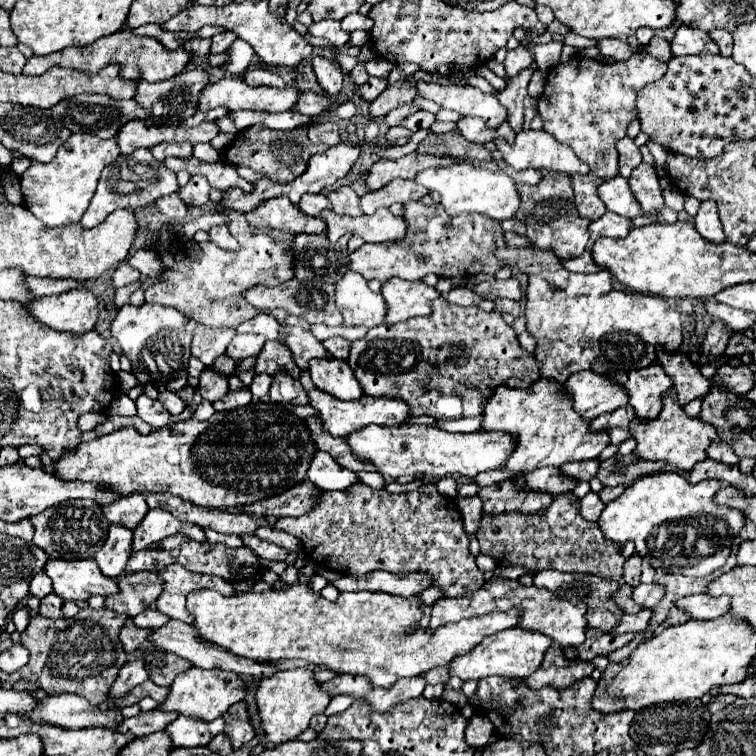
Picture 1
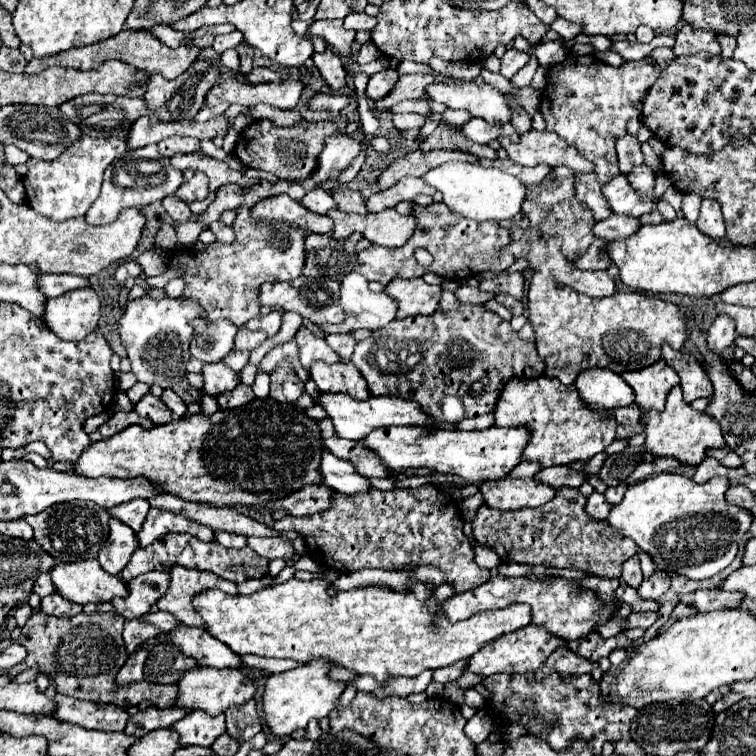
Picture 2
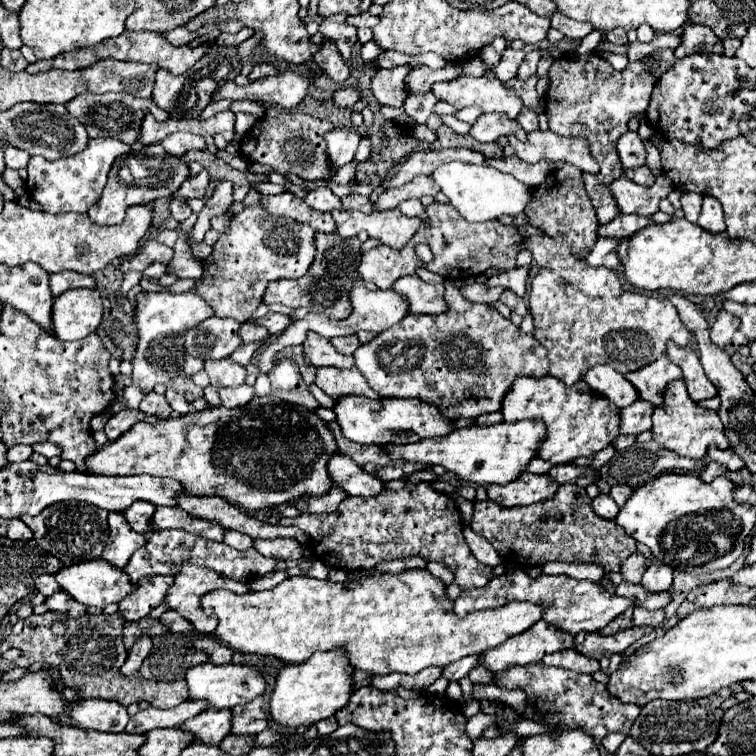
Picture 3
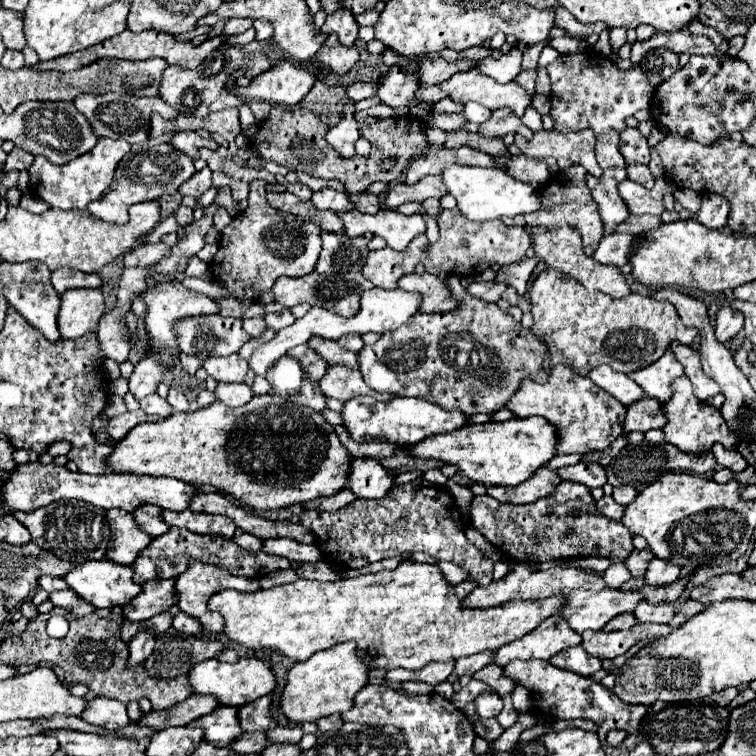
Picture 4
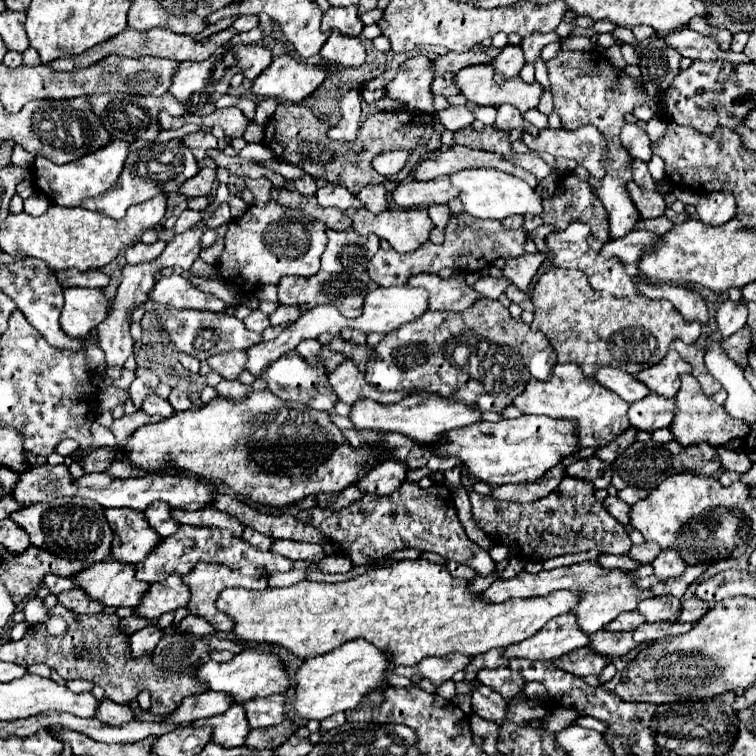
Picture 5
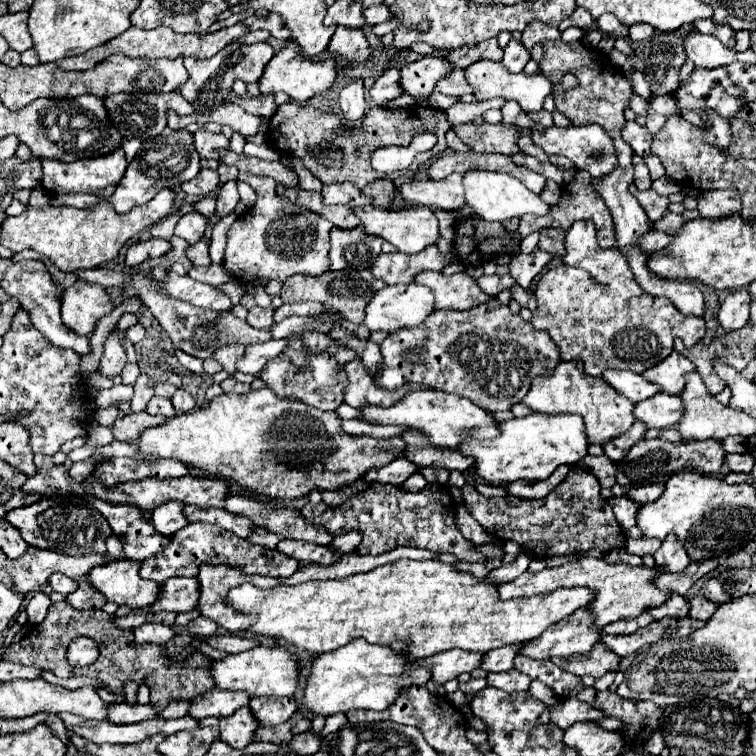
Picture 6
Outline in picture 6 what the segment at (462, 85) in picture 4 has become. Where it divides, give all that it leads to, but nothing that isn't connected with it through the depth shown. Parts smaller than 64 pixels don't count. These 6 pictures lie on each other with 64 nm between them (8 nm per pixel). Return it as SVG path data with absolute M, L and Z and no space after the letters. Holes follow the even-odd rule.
M480 60L472 66L466 68L466 80L474 86L474 96L478 100L490 100L490 98L506 98L506 100L516 100L526 112L538 112L542 110L542 104L548 96L554 94L554 84L548 76L536 72L536 74L512 74L508 72L508 68L504 68L500 62L494 60Z

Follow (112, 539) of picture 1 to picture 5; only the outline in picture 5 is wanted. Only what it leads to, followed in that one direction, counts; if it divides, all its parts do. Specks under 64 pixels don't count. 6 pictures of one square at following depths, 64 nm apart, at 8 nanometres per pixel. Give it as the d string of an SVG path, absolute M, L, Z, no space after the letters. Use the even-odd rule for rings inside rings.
M108 508L104 510L110 528L114 530L112 556L118 562L136 564L148 556L162 540L148 524L144 512L130 508Z

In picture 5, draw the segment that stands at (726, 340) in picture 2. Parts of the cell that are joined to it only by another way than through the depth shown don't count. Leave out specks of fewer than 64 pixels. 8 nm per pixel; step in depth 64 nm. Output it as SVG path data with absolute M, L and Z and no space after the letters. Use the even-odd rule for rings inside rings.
M724 300L716 310L716 322L722 332L722 338L728 338L736 330L744 328L746 316L748 316L748 308L746 308L744 300L738 300L738 302Z

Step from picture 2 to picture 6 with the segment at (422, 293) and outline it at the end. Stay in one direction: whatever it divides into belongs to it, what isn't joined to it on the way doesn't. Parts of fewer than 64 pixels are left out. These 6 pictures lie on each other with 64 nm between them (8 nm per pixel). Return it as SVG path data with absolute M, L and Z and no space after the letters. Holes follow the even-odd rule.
M420 272L416 276L418 284L424 284L432 290L436 298L436 308L450 308L450 310L470 310L492 296L480 290L478 282L470 278L466 272L444 276L442 272Z

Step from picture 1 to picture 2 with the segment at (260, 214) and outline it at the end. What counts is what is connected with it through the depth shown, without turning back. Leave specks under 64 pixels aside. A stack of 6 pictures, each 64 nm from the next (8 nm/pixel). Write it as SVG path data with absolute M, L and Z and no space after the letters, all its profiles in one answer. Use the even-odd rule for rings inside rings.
M278 194L278 196L270 196L266 200L260 200L252 208L252 216L274 220L274 222L296 224L296 226L308 228L308 232L318 232L318 234L332 232L332 220L328 220L328 216L306 210L300 202L292 200L286 194Z

